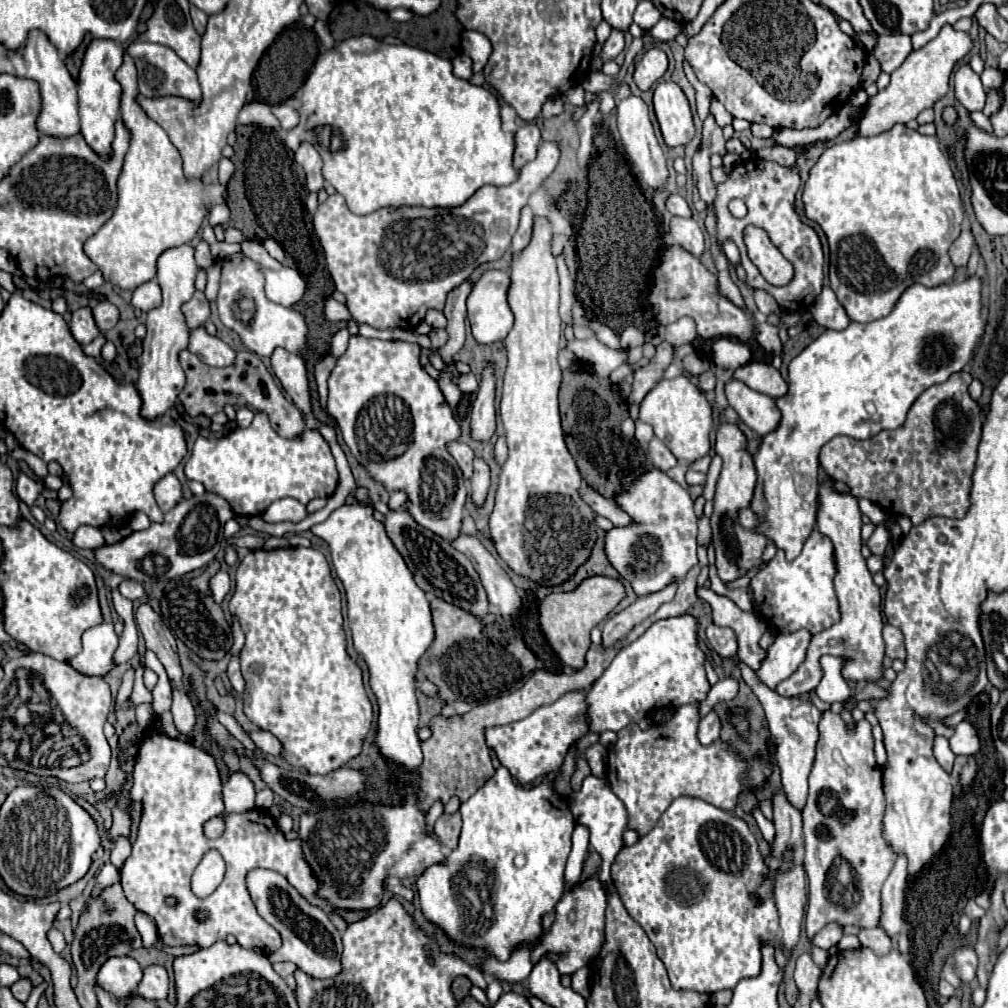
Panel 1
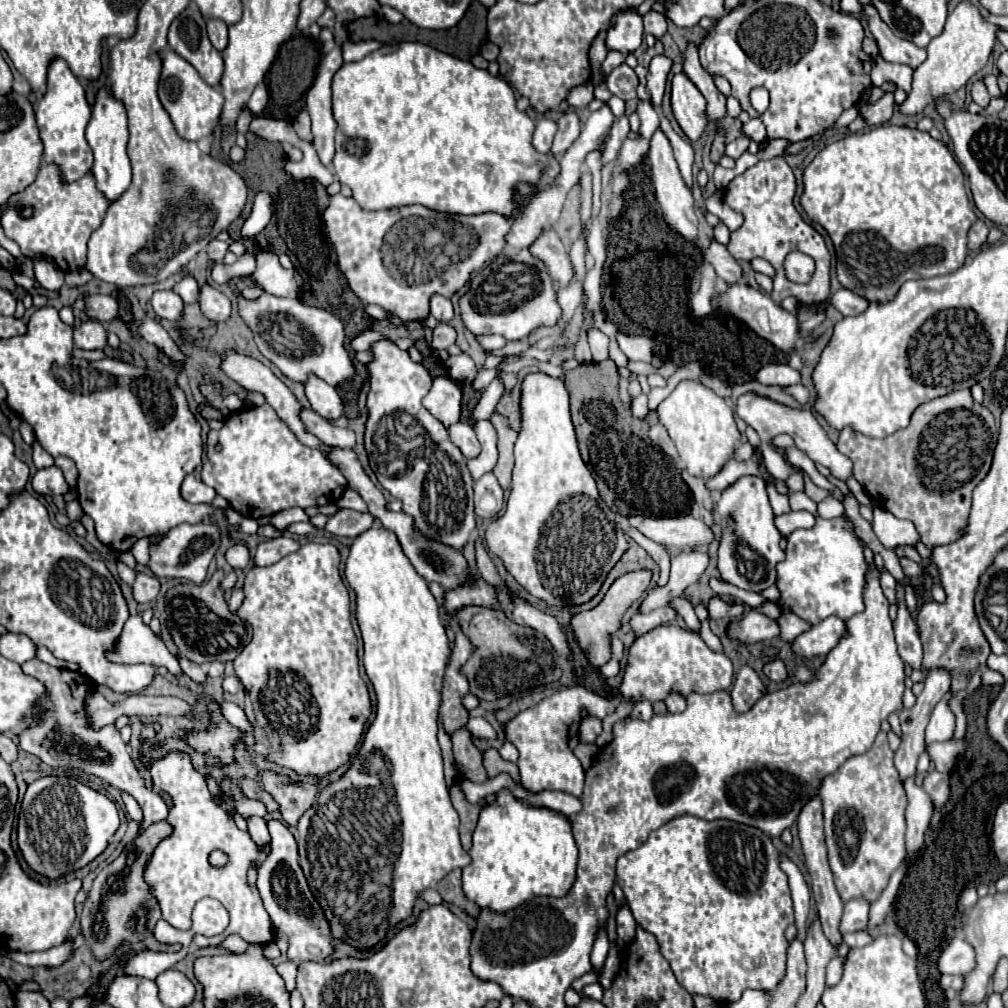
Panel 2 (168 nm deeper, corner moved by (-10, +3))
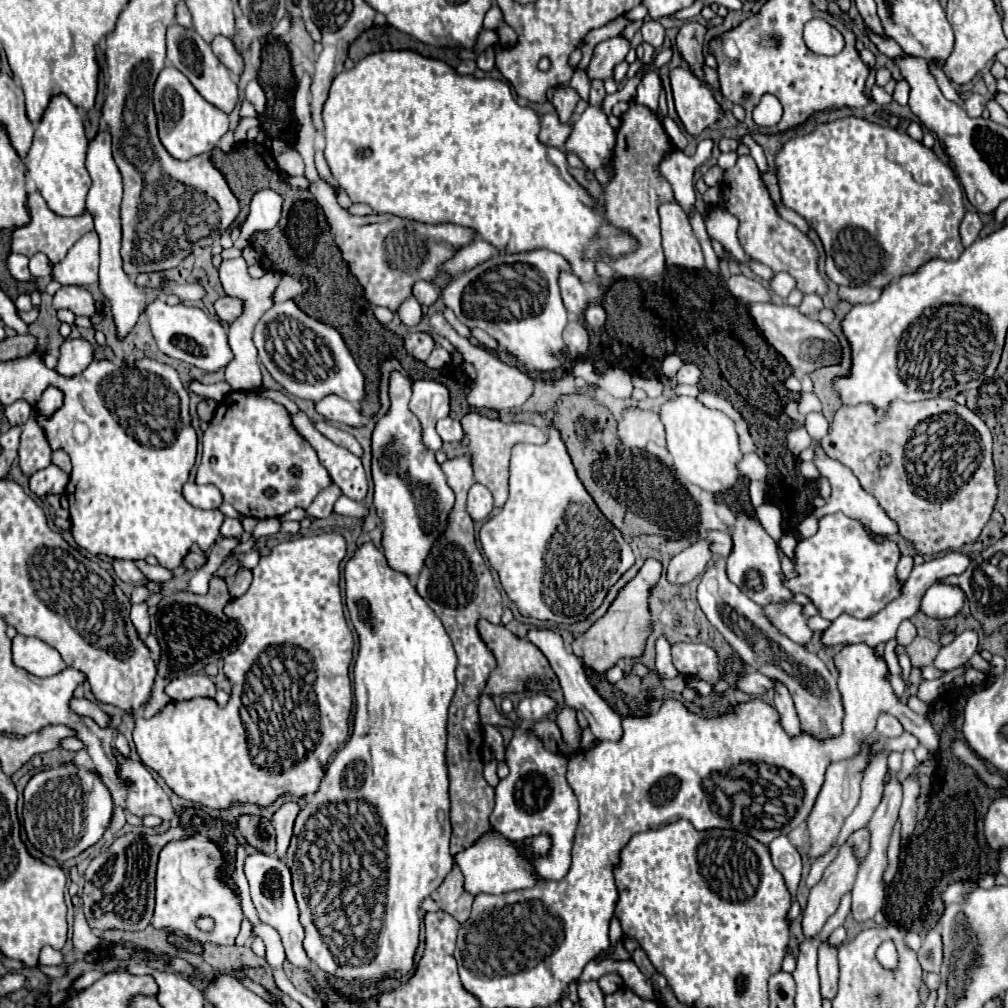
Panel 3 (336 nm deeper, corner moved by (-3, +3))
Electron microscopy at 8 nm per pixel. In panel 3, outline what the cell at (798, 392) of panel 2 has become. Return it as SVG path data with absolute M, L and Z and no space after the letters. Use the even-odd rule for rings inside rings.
M800 392L800 414L808 414L808 412L820 412L820 400L816 394L812 392Z

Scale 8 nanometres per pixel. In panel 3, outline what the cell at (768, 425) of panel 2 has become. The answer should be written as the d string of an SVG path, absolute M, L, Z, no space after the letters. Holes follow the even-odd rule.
M820 444L814 446L814 464L816 464L816 468L820 470L820 476L828 478L828 482L830 482L830 486L832 486L832 496L830 496L828 504L824 504L821 508L814 508L811 512L814 517L820 519L825 515L834 514L834 512L844 512L846 516L850 516L850 518L854 518L854 520L860 520L864 526L868 526L870 530L874 530L874 532L878 532L878 534L890 536L890 534L896 534L896 532L898 532L898 530L896 530L896 524L884 514L884 510L882 510L880 504L876 502L876 498L872 498L870 494L866 494L866 492L862 490L862 486L860 486L858 478L852 474L852 470L850 470L848 466L844 466L842 462L830 458L830 456L824 452L824 448L822 448Z

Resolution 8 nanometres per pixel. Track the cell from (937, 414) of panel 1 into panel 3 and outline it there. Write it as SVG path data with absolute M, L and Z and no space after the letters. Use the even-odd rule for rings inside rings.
M950 398L920 402L896 400L884 418L878 418L868 404L854 408L840 406L830 432L820 442L830 458L844 462L856 474L860 486L872 494L884 512L898 524L898 534L914 544L922 556L956 550L974 542L994 510L998 486L992 464L990 430L976 412Z

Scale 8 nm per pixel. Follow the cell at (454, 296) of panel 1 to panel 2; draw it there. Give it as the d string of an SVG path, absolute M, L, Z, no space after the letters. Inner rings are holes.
M435 378L423 406L445 426L459 422L461 416L461 390L451 378Z

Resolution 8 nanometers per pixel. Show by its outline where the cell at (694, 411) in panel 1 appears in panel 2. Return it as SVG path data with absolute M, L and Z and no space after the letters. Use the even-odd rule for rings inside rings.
M683 380L677 388L657 406L659 420L667 426L671 440L679 450L679 458L685 464L685 470L699 478L715 476L735 454L739 444L739 430L735 426L733 408L721 396L717 396L711 388L701 382Z

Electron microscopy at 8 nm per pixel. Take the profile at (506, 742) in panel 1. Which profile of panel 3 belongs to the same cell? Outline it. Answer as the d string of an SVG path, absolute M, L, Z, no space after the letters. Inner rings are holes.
M548 694L530 696L518 704L516 714L520 722L514 728L514 736L506 750L506 764L510 768L510 774L496 786L496 808L490 816L492 828L500 830L508 840L516 844L522 844L524 838L542 832L552 836L552 850L548 852L548 856L536 860L536 870L546 880L560 880L568 872L572 838L578 824L578 802L566 780L568 760L566 756L546 748L542 740L532 732L534 724L552 714L554 710L556 700Z

